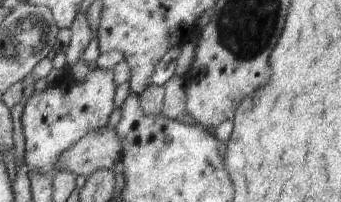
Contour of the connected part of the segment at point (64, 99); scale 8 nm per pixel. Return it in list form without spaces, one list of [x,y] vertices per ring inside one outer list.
[[[96,67],[82,82],[77,82],[72,76],[67,75],[56,84],[49,85],[45,92],[32,95],[22,114],[28,175],[36,169],[41,174],[52,176],[53,165],[63,151],[86,134],[105,128],[114,111],[116,89],[112,70]]]

